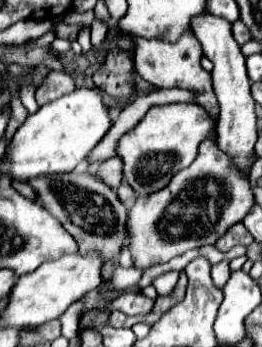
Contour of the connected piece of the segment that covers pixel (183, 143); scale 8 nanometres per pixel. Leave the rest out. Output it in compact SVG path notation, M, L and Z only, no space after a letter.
M166 104L150 108L146 116L116 144L116 154L122 160L124 180L132 186L132 190L138 196L162 190L178 170L188 168L194 162L200 142L212 136L214 130L216 124L212 118L208 118L202 106Z

